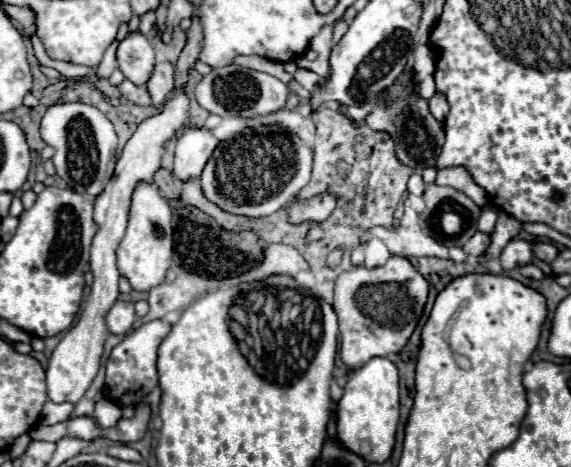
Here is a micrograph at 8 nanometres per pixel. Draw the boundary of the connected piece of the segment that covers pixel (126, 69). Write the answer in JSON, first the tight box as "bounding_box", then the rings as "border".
{"bounding_box":[117,33,155,85],"border":[[[129,33],[125,41],[119,43],[117,61],[123,75],[135,85],[145,85],[153,75],[155,51],[149,39],[141,33]]]}

